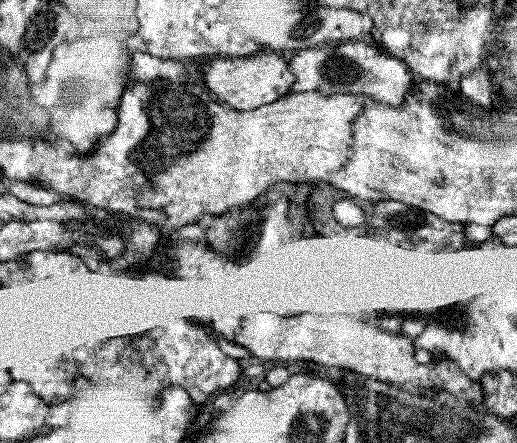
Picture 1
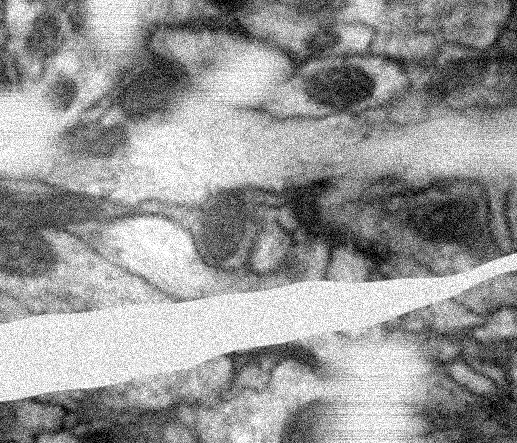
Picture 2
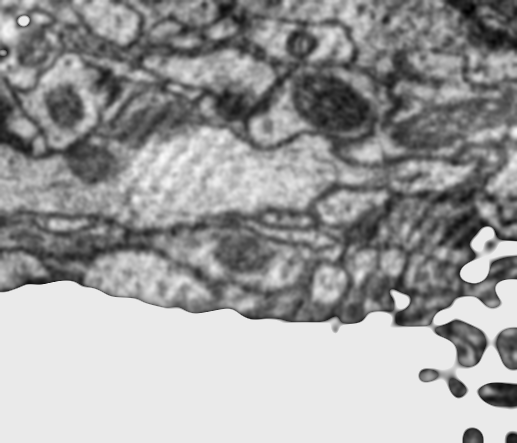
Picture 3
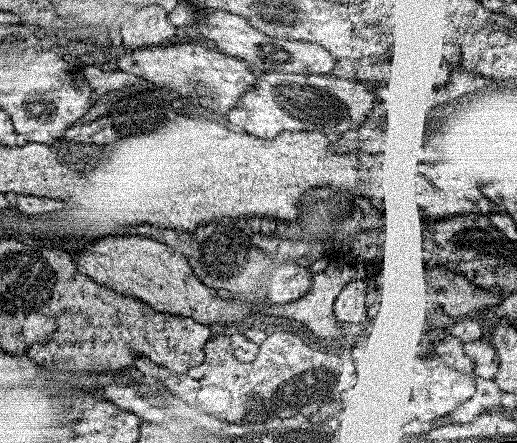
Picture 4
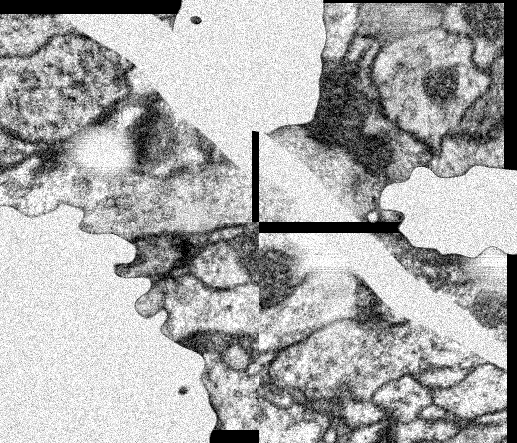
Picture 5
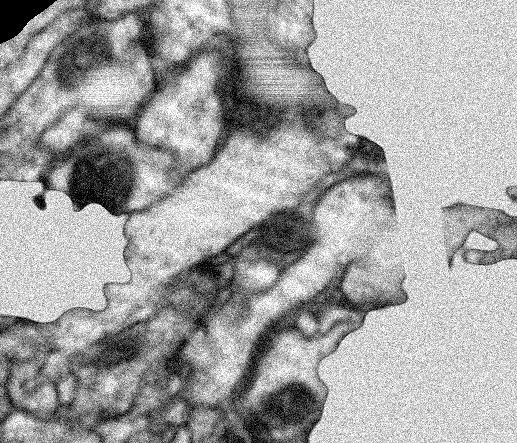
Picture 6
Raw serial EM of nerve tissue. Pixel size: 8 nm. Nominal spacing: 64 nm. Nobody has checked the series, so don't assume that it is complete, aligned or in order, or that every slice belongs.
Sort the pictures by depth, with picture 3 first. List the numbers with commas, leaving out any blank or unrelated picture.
3, 4, 2, 6, 5, 1

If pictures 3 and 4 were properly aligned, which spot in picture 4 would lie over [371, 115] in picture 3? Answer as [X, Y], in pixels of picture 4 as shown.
[345, 114]

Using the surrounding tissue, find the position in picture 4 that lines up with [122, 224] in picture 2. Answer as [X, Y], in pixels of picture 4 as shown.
[120, 245]

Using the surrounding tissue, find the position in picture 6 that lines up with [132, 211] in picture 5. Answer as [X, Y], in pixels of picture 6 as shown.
[141, 251]

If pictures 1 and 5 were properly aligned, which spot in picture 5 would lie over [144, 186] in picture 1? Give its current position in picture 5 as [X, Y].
[377, 186]

